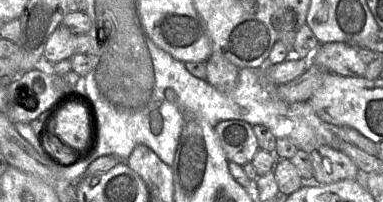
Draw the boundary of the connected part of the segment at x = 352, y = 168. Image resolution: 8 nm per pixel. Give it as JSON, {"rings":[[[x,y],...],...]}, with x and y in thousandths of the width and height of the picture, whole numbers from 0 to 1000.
{"rings":[[[841,718],[809,752],[820,837],[820,911],[854,916],[893,891],[930,891],[940,842],[896,757]]]}

